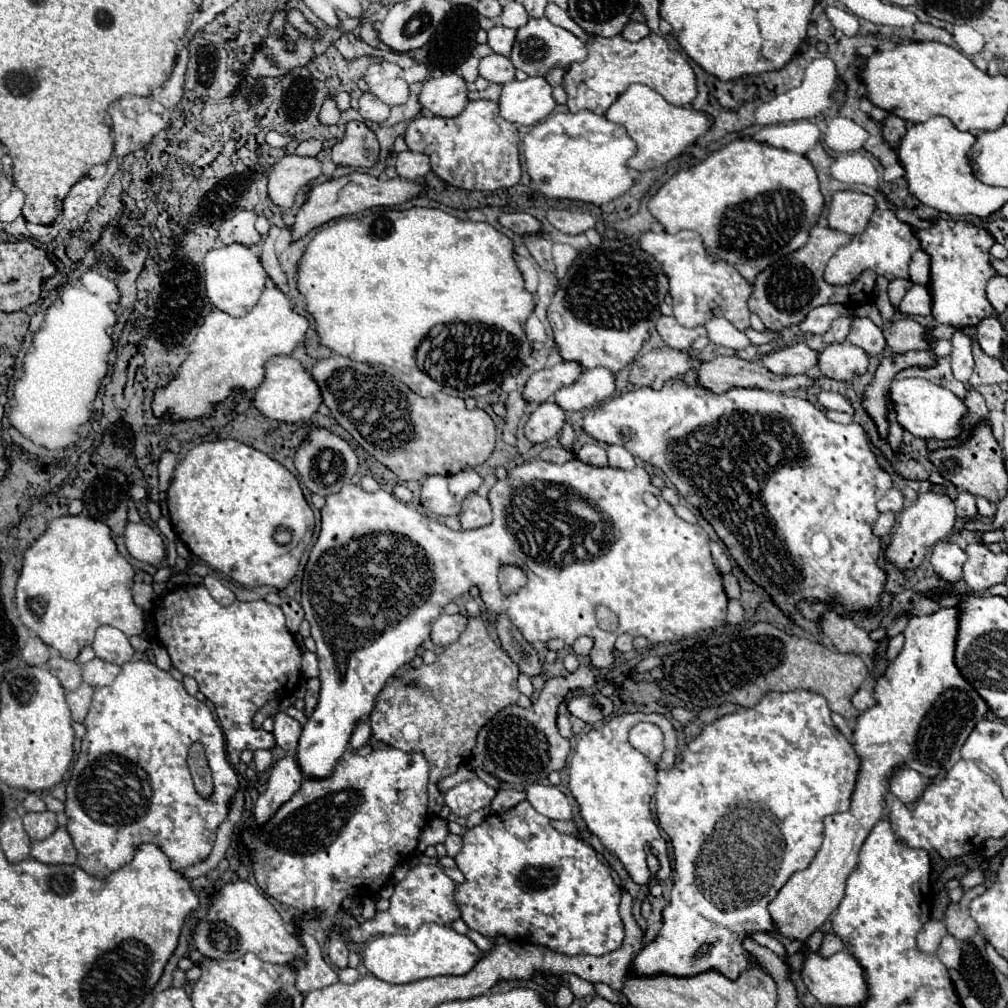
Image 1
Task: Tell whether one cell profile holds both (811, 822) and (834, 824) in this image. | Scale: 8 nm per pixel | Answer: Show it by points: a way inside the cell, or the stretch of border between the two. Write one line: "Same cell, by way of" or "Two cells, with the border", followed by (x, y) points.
Two cells, with the border (811, 862), (823, 843), (823, 820), (828, 815), (848, 811), (854, 790)

